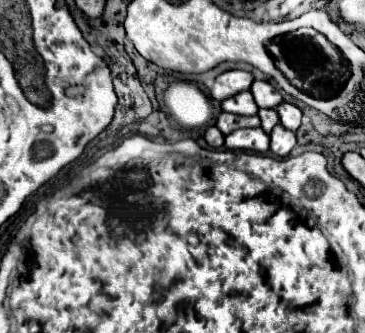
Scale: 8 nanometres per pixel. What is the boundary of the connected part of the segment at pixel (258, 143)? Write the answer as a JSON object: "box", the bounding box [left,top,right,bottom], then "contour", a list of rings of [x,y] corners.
{"box":[226,128,270,154],"contour":[[[242,128],[226,136],[228,150],[244,150],[266,154],[270,150],[270,136],[262,128]]]}

